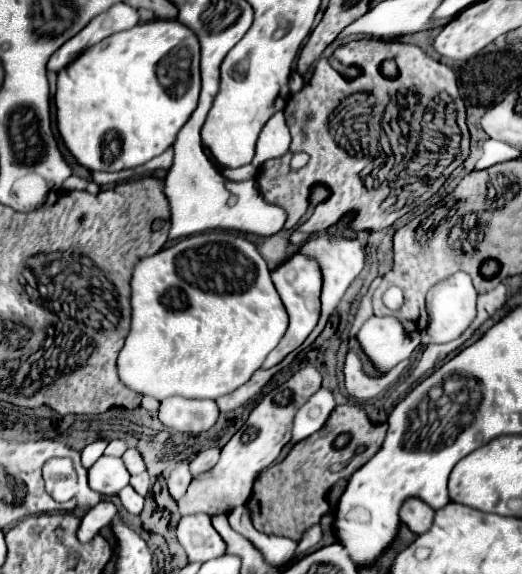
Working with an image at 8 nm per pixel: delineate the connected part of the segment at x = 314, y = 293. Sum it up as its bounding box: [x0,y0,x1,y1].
[262,253,322,369]

